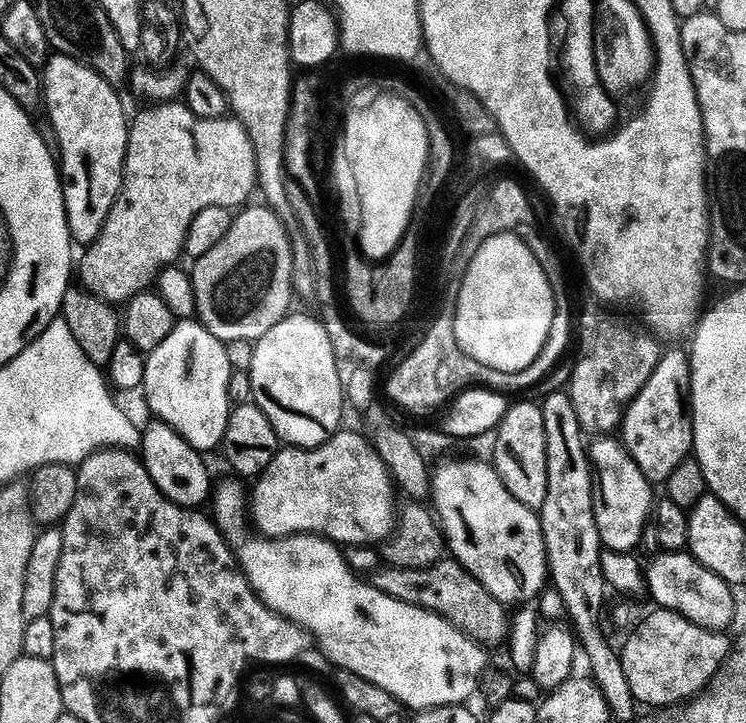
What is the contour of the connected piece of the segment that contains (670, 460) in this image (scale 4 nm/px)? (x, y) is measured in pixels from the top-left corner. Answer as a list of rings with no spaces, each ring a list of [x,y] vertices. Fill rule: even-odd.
[[[665,351],[660,357],[654,374],[650,374],[650,382],[642,386],[640,393],[635,396],[624,410],[622,425],[622,443],[629,454],[638,462],[642,474],[653,486],[667,485],[670,474],[682,466],[682,462],[689,459],[696,442],[696,430],[692,418],[692,362],[687,351]]]

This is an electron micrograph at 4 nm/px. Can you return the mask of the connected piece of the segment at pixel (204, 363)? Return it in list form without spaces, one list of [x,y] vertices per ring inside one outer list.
[[[181,319],[177,323],[176,329],[170,334],[170,338],[166,338],[166,342],[162,342],[162,346],[158,346],[154,351],[147,353],[146,363],[144,366],[144,382],[142,385],[142,393],[148,399],[148,408],[153,412],[155,419],[162,424],[169,424],[171,428],[180,435],[190,447],[195,448],[201,454],[209,454],[221,447],[226,434],[226,422],[228,421],[228,413],[230,411],[230,403],[228,404],[228,387],[232,384],[232,360],[228,357],[229,349],[224,341],[214,338],[214,334],[210,334],[210,330],[206,330],[203,324],[195,319]]]

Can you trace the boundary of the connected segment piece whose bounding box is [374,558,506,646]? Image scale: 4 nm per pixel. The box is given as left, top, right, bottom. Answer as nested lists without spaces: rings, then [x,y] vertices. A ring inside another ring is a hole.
[[[445,558],[429,568],[384,566],[375,573],[374,583],[378,590],[402,602],[437,612],[458,630],[462,630],[468,637],[482,645],[493,646],[492,644],[500,644],[503,640],[505,643],[505,605],[497,602],[488,593],[486,586],[482,586],[482,582],[478,582],[478,578],[471,576],[456,560]]]

